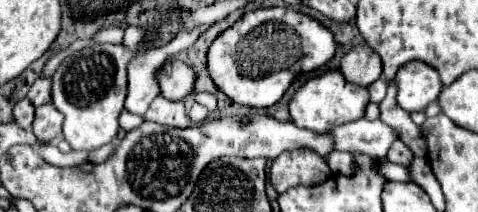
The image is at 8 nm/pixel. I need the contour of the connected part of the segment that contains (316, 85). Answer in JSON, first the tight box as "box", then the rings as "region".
{"box":[290,71,368,133],"region":[[[326,71],[322,75],[310,77],[292,97],[290,101],[290,117],[296,127],[314,131],[314,133],[328,133],[332,127],[356,121],[364,115],[368,105],[368,91],[364,87],[352,85],[344,79],[342,71]]]}

